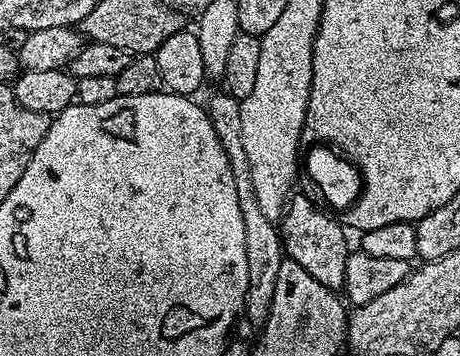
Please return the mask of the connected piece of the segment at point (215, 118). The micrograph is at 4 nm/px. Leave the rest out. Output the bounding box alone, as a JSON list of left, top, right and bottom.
[207,90,283,326]

